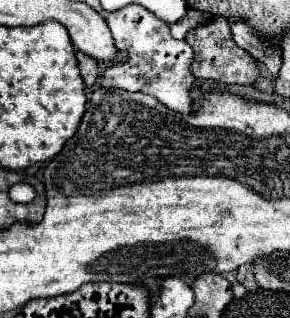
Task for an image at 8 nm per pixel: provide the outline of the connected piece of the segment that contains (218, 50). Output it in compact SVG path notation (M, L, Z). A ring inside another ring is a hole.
M213 16L213 20L209 24L201 24L193 30L189 30L185 34L185 40L189 42L189 46L195 52L195 62L191 66L191 72L195 78L201 80L217 80L223 84L253 84L255 78L259 76L259 66L253 60L253 56L249 56L245 50L241 50L233 38L231 38L231 30L227 20L223 20L221 16Z

